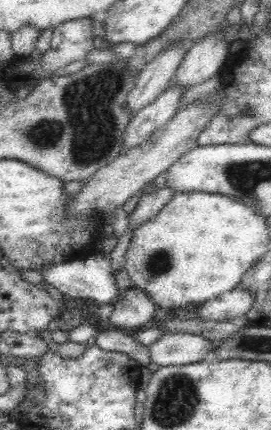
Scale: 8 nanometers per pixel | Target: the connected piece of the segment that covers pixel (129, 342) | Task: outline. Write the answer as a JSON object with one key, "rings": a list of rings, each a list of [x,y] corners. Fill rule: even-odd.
{"rings":[[[118,328],[100,329],[96,333],[94,340],[94,345],[104,351],[125,353],[133,357],[142,366],[147,366],[150,363],[148,346],[140,345],[130,334],[126,334]]]}

